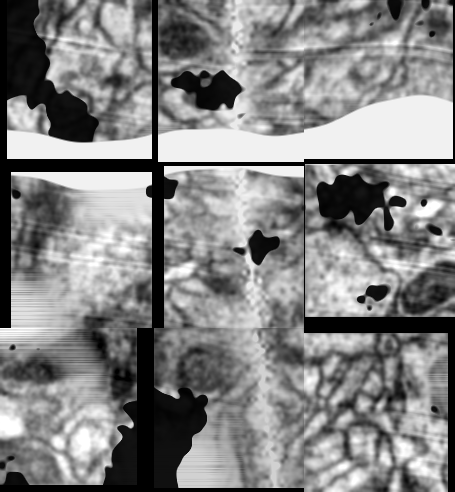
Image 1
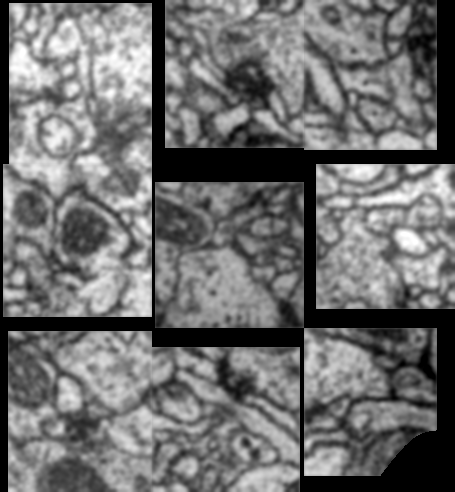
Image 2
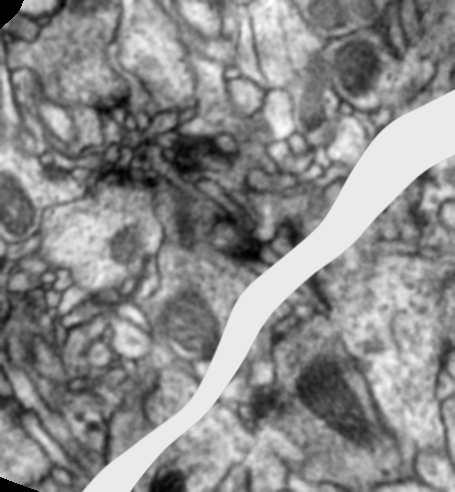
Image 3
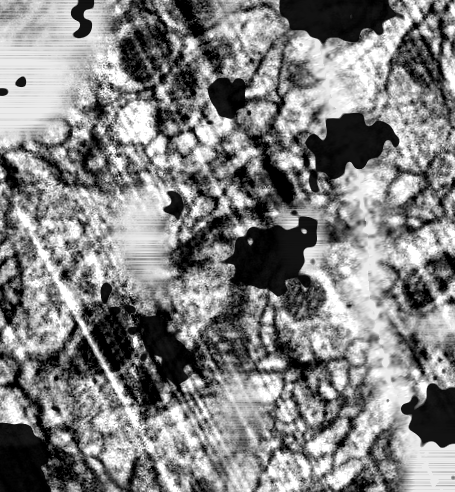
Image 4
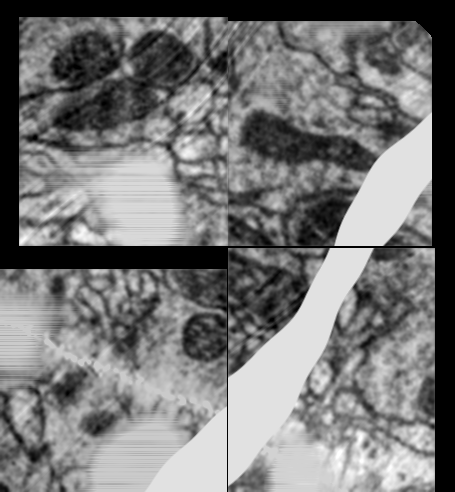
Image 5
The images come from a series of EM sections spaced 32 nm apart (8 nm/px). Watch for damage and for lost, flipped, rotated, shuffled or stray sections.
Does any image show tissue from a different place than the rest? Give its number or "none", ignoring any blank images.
none

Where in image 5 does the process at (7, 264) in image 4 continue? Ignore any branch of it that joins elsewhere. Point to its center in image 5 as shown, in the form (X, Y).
(368, 100)

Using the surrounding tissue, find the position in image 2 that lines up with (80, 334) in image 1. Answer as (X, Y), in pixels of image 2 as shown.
(57, 491)

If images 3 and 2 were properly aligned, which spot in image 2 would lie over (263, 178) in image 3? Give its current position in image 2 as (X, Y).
(187, 117)

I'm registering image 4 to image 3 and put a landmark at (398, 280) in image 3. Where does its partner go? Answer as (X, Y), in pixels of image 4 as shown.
(81, 215)

